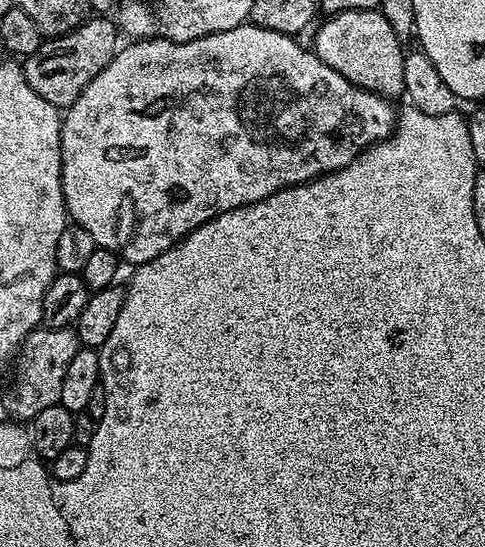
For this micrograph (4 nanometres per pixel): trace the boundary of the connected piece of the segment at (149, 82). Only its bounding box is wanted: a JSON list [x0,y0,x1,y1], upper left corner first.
[61,24,399,263]

